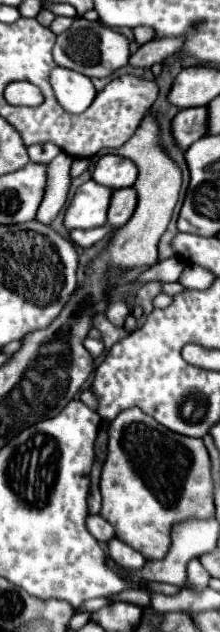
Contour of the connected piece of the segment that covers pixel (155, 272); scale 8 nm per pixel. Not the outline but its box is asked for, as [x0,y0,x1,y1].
[137,255,185,285]

